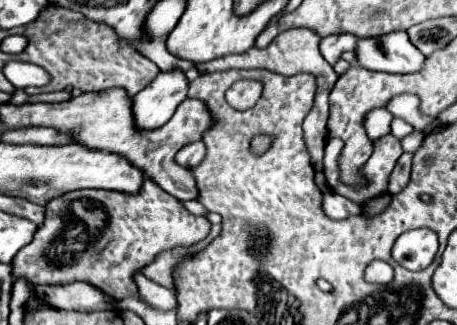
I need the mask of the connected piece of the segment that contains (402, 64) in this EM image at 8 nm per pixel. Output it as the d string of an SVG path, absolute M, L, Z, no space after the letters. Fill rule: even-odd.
M404 31L358 39L356 53L362 67L386 73L416 73L426 61L426 57L408 41Z

